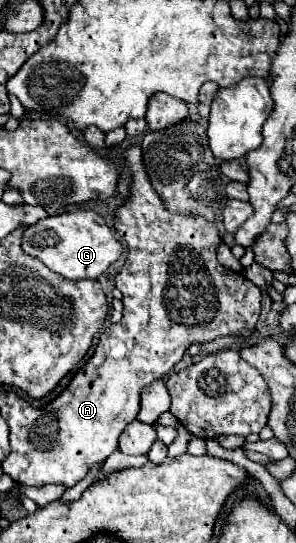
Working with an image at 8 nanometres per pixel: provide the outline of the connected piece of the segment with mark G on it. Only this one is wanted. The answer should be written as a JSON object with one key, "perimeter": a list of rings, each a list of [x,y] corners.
{"perimeter":[[[74,210],[58,216],[48,216],[28,226],[22,236],[24,254],[42,260],[52,272],[68,280],[96,280],[122,254],[122,244],[112,230],[92,210]]]}

